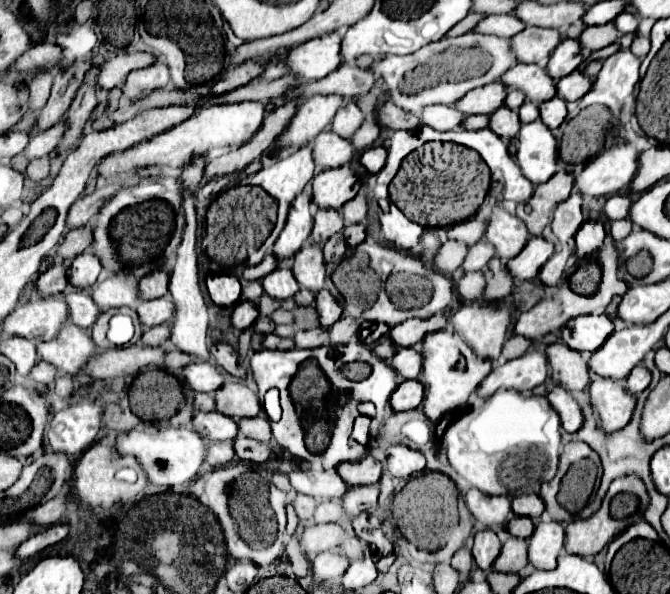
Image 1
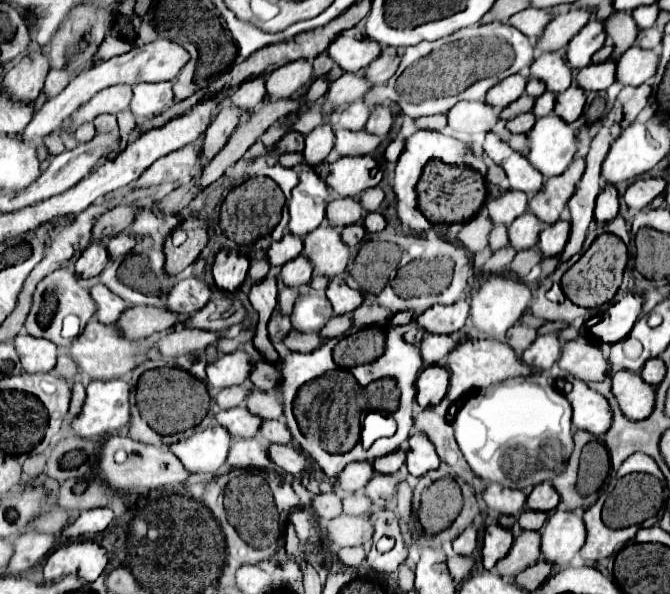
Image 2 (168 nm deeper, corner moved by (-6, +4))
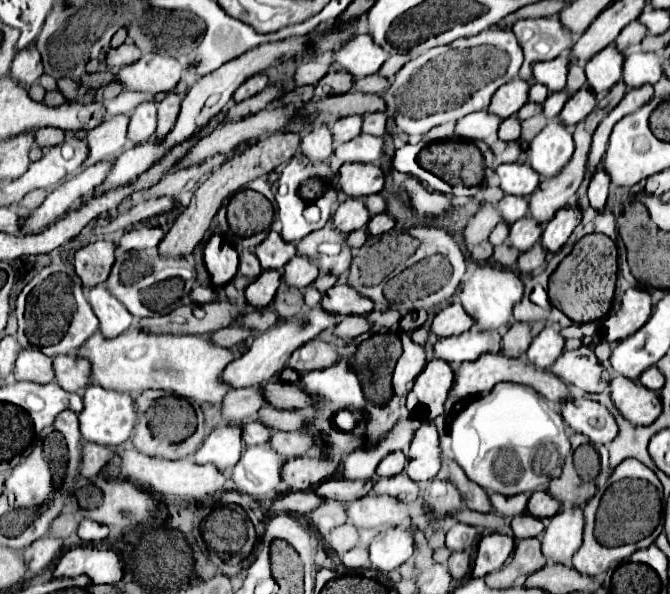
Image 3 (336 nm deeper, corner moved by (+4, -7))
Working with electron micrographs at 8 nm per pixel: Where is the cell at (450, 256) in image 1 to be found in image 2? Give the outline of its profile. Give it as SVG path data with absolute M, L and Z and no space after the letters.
M484 209L478 211L470 221L464 223L464 227L458 231L458 241L464 249L468 249L472 255L488 247L488 233L492 229L492 223L488 221L488 213Z

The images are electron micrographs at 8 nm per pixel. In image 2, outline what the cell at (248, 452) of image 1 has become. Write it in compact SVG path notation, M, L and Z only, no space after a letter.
M268 445L268 457L274 461L276 467L284 469L286 473L302 473L306 469L306 457L292 445Z

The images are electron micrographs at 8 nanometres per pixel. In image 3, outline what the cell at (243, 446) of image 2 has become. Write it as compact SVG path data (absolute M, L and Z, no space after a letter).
M248 446L242 460L234 466L230 480L234 488L256 500L274 500L282 482L282 466L286 458L266 446Z

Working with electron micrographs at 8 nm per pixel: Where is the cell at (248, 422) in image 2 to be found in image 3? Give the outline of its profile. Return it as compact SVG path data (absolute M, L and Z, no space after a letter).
M250 422L246 424L246 446L254 446L254 444L264 444L270 440L272 430L268 426L264 426L262 422Z

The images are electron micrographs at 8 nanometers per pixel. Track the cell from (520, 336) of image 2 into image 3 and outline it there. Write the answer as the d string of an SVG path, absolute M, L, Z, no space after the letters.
M514 322L502 336L502 354L510 358L524 358L530 342L532 342L530 324Z

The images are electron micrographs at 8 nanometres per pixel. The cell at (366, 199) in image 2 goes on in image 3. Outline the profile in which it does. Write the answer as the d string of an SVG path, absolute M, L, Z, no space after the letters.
M372 194L372 196L366 196L366 206L370 208L370 214L380 214L386 210L386 198L382 194Z

